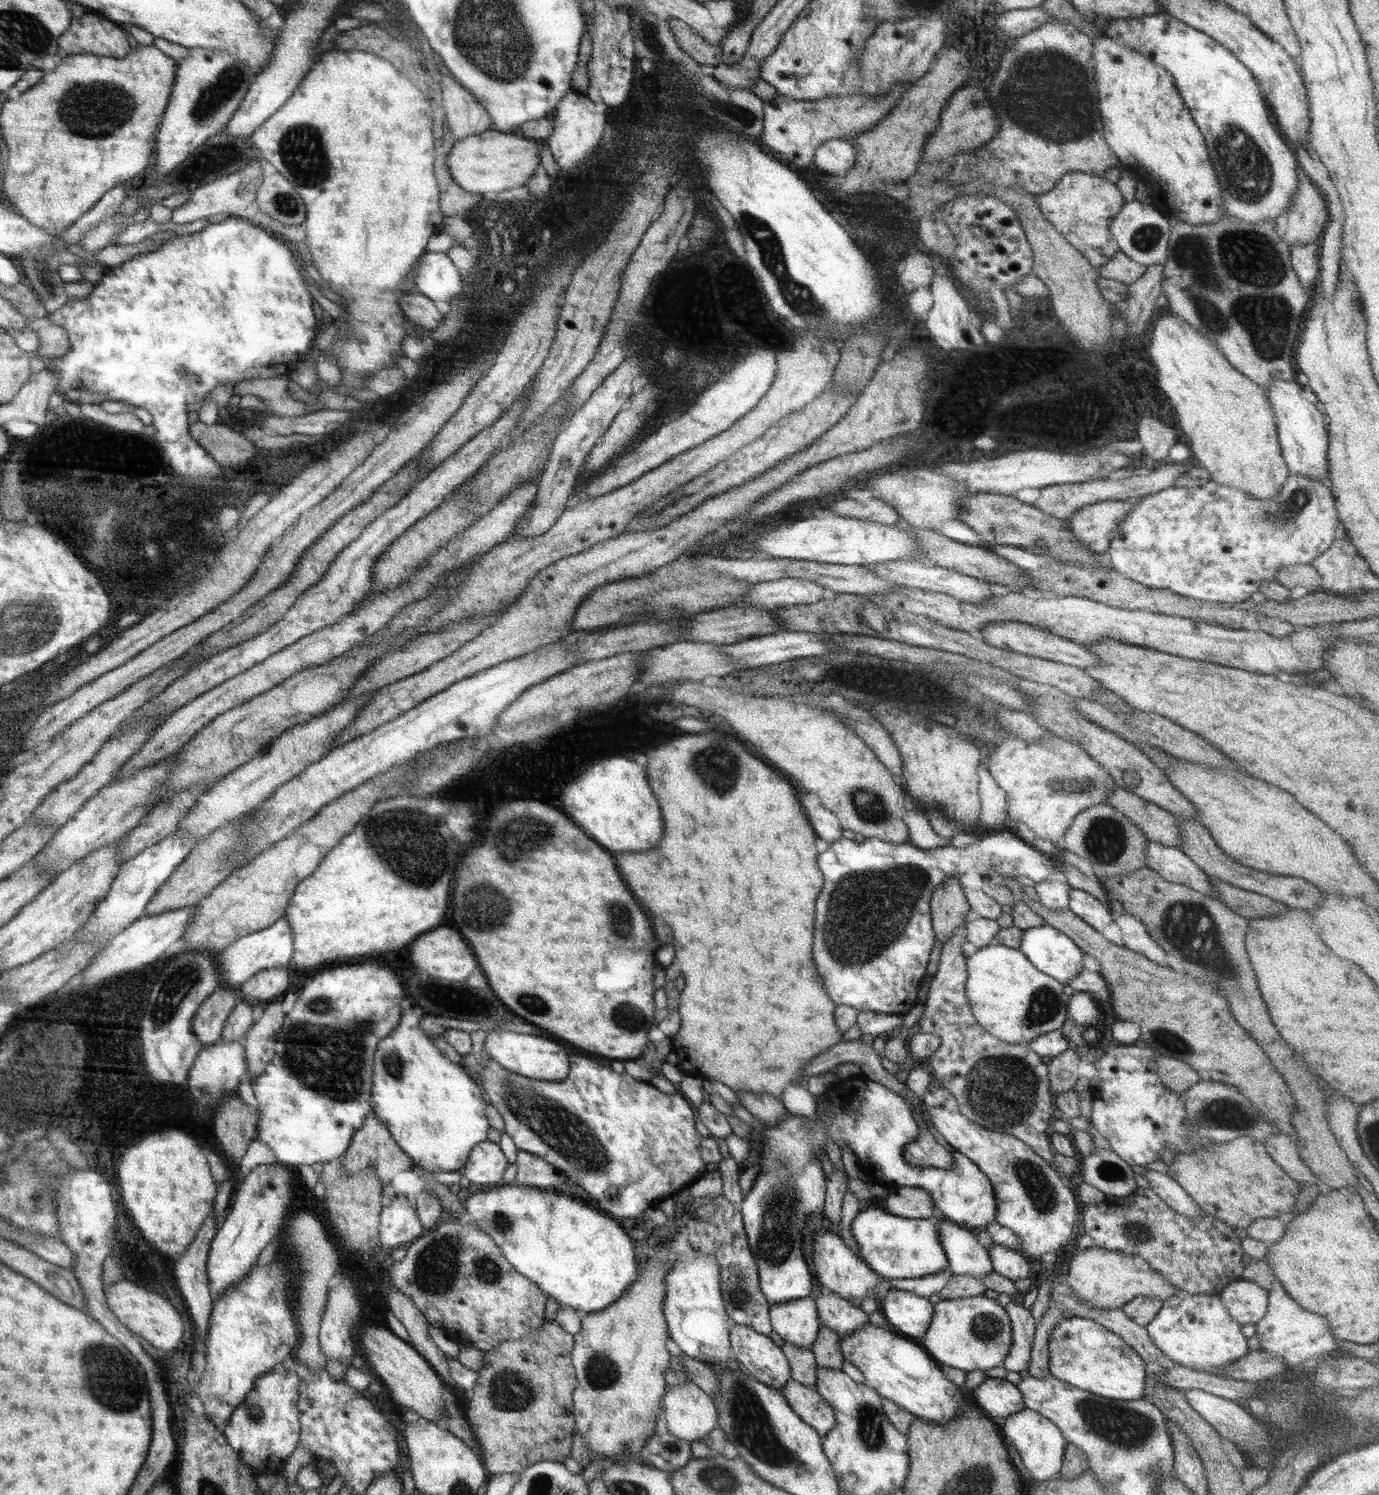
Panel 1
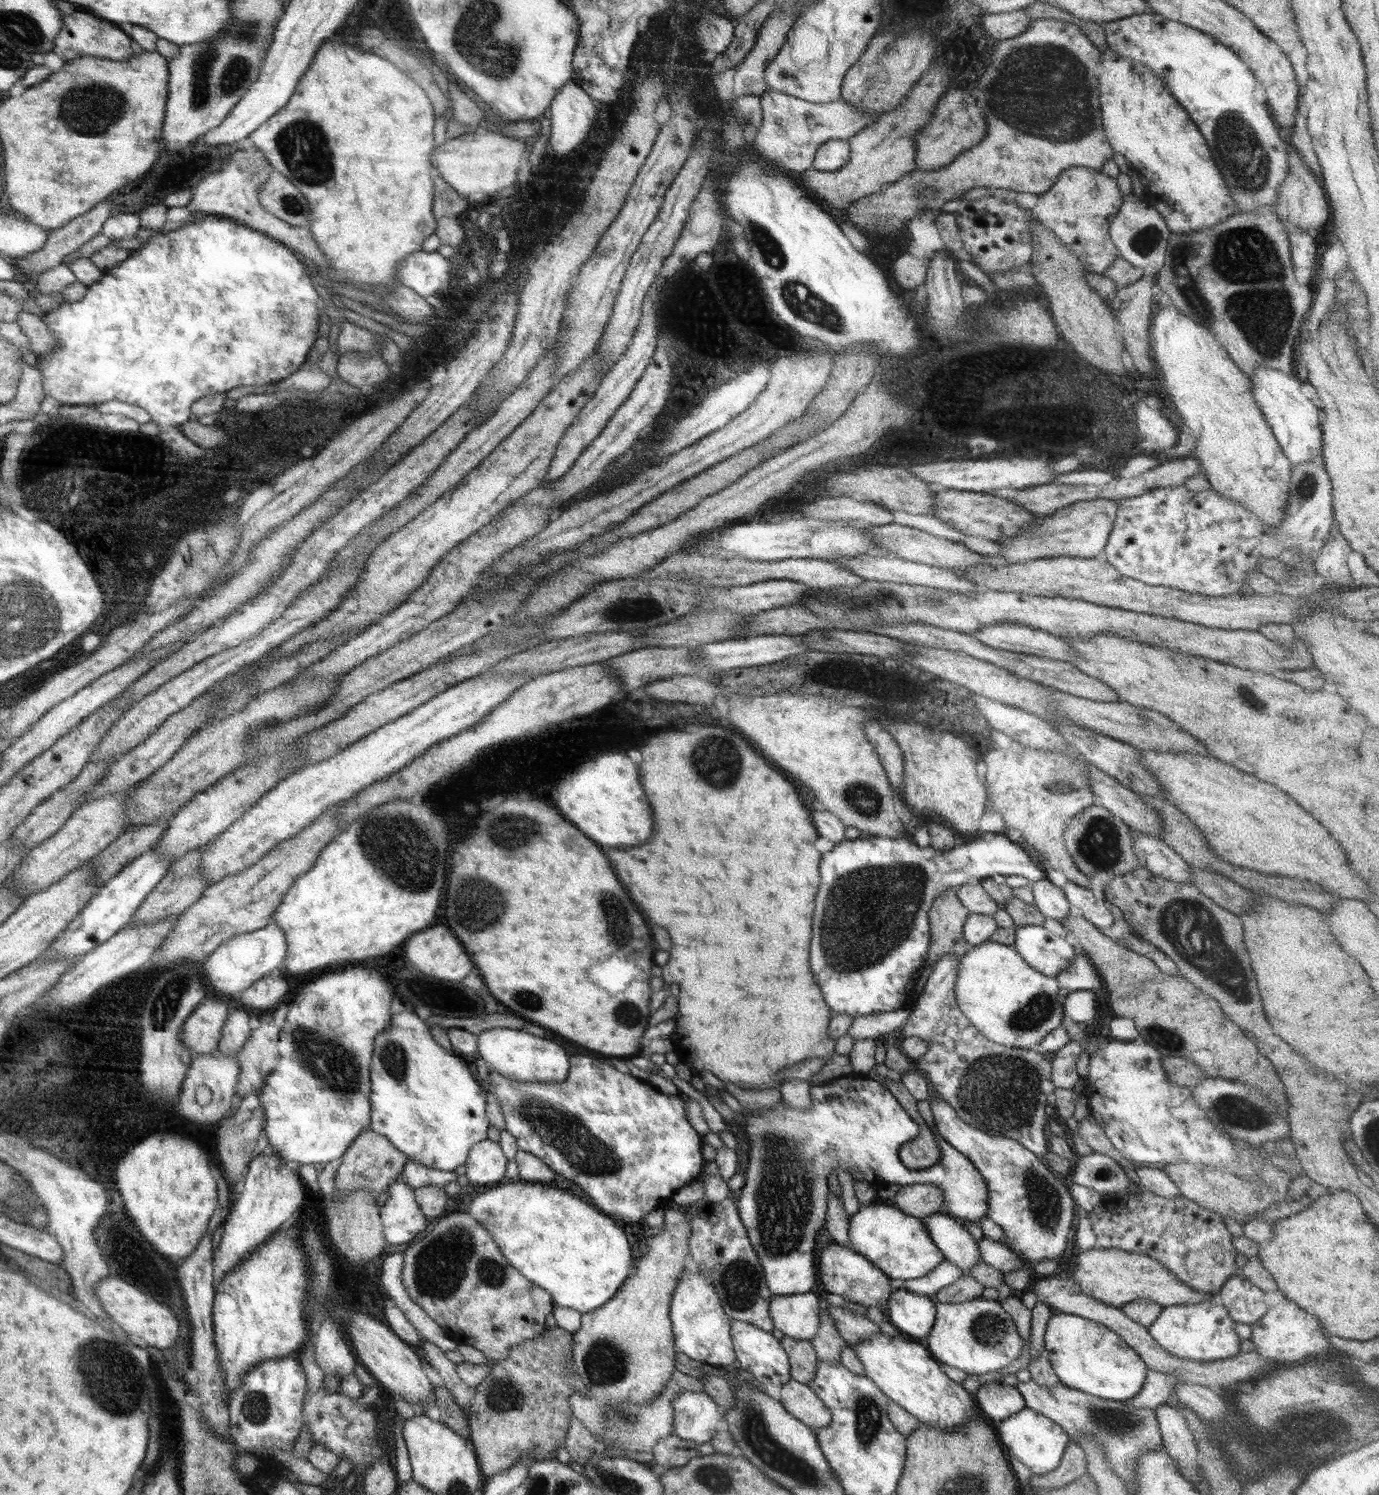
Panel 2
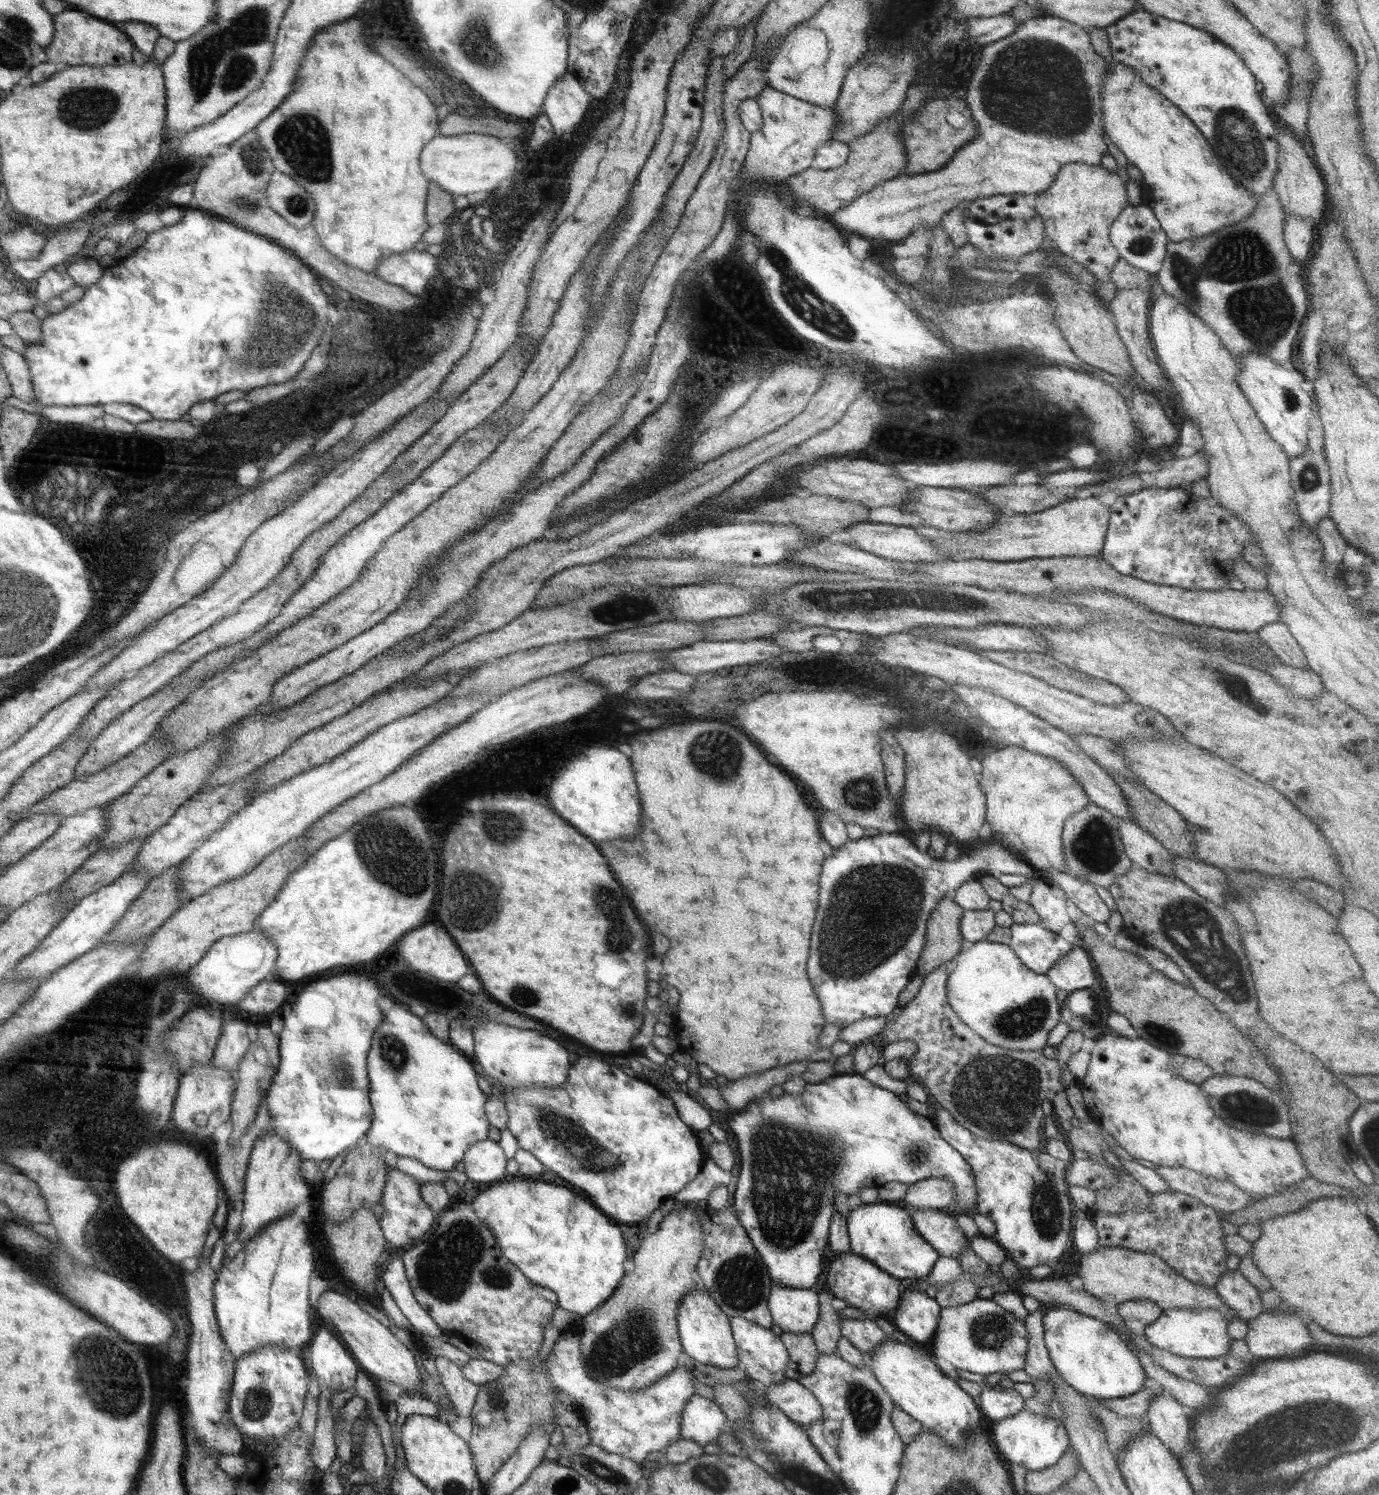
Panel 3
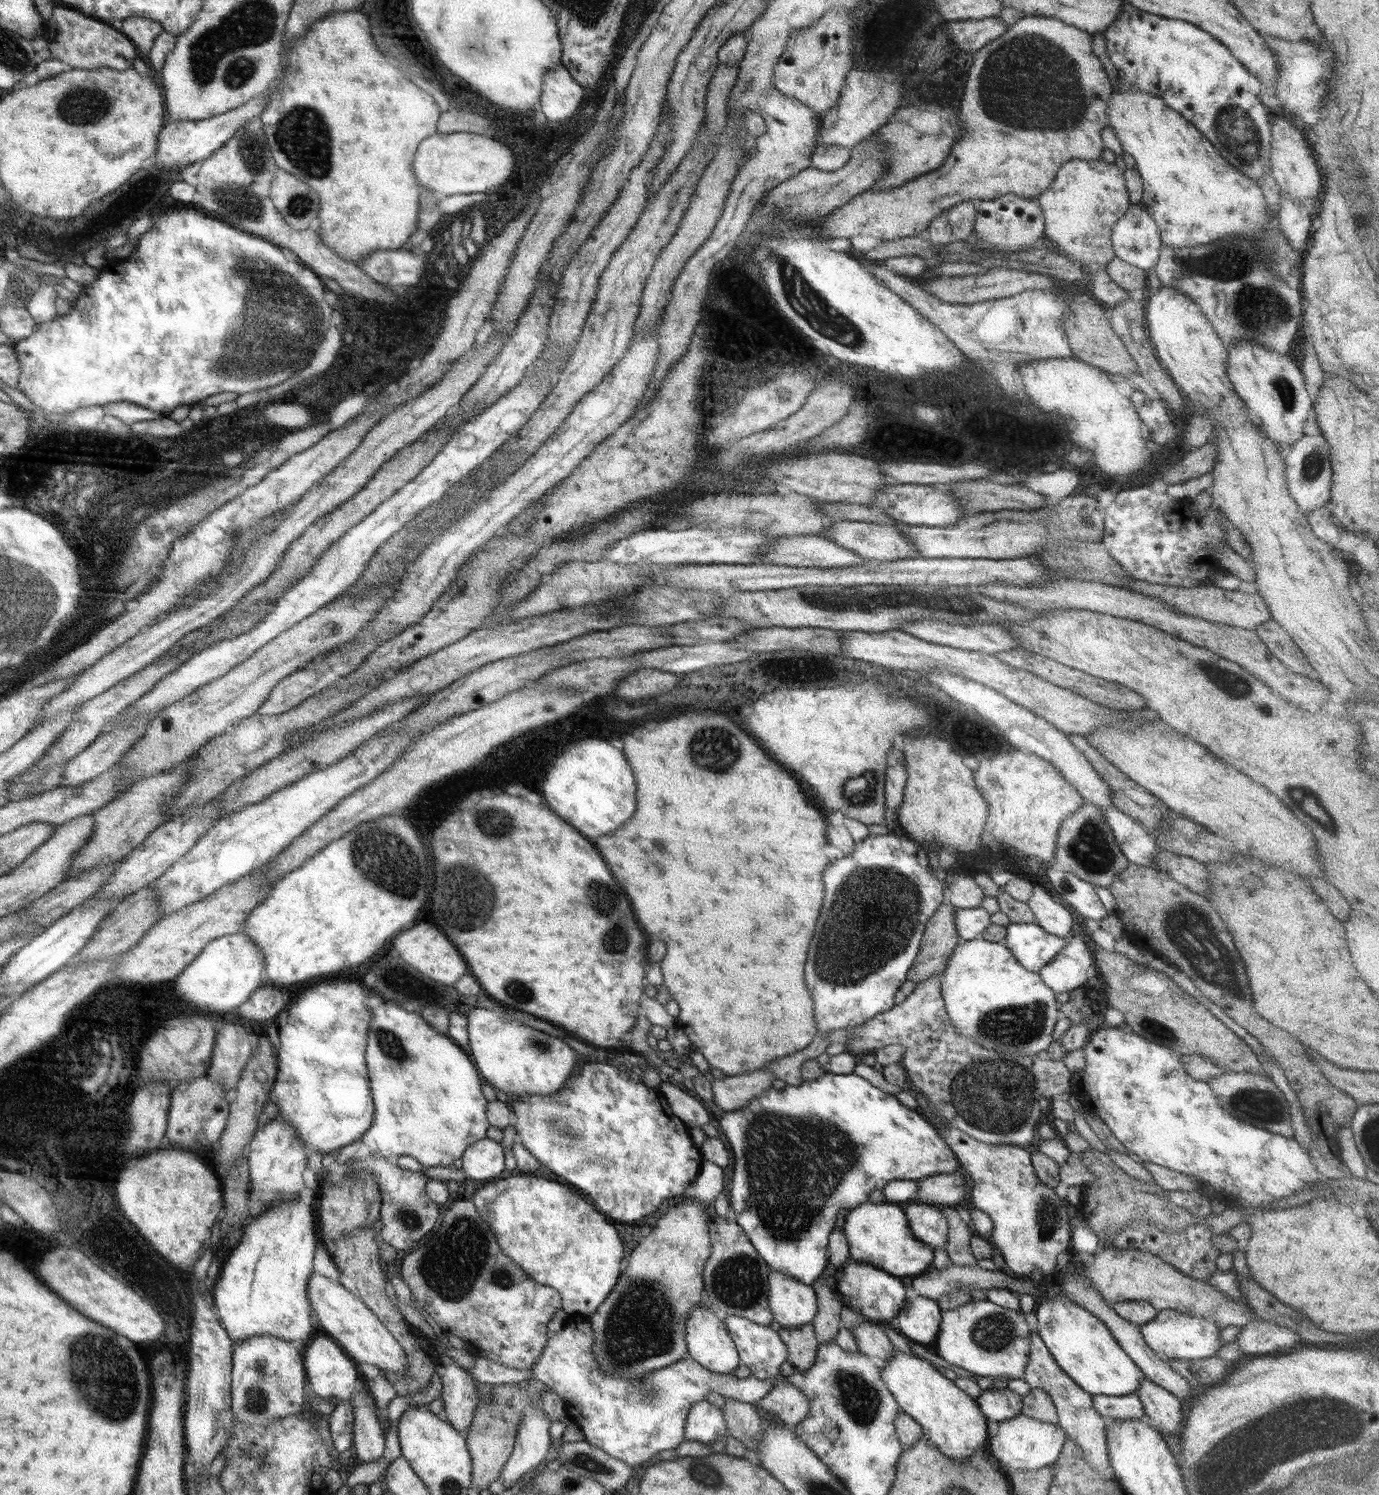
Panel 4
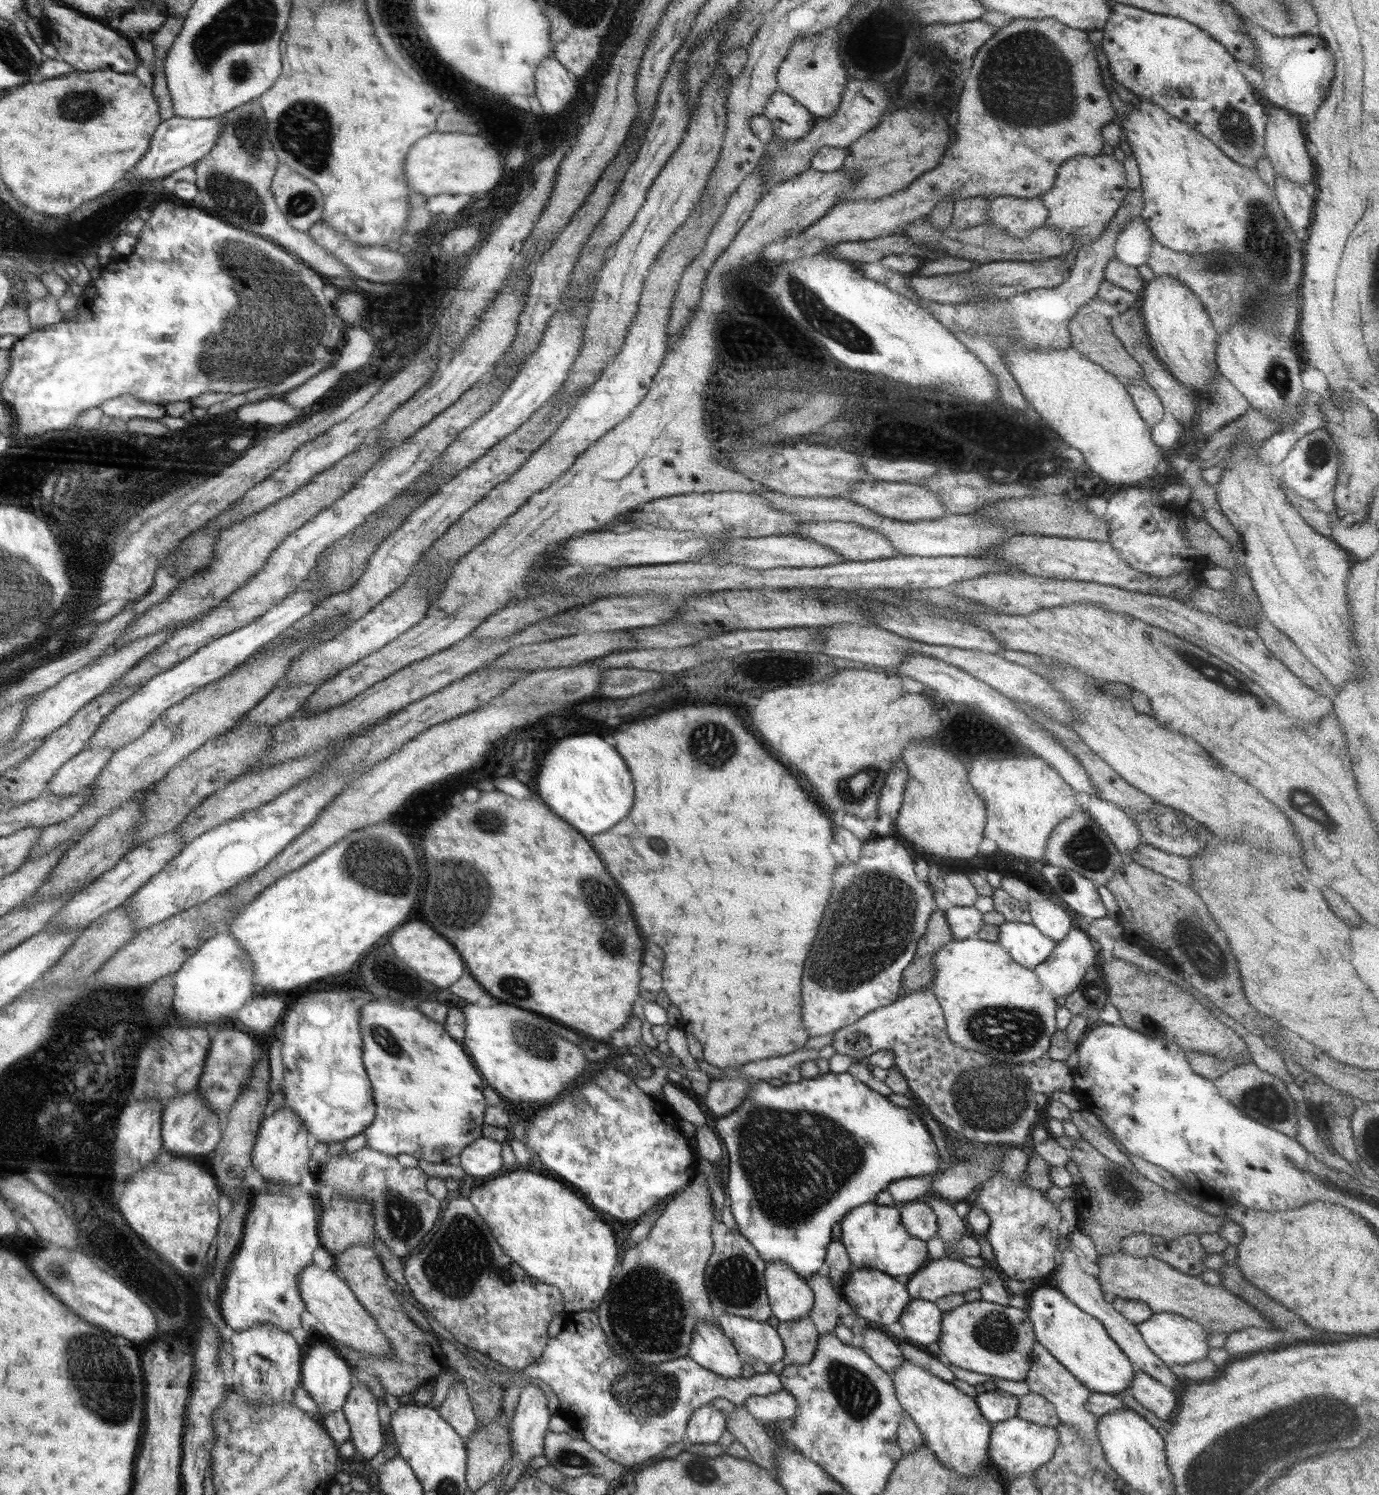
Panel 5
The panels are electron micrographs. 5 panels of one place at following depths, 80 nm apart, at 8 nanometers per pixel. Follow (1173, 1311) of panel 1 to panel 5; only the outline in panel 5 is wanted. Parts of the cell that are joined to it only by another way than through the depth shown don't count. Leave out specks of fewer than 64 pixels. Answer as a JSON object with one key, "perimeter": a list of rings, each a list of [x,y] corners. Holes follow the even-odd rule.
{"perimeter":[[[1152,1314],[1146,1322],[1136,1323],[1136,1327],[1143,1337],[1145,1344],[1156,1354],[1162,1362],[1176,1369],[1180,1364],[1188,1364],[1207,1358],[1210,1346],[1207,1341],[1210,1333],[1192,1319],[1180,1317],[1178,1314]]]}

